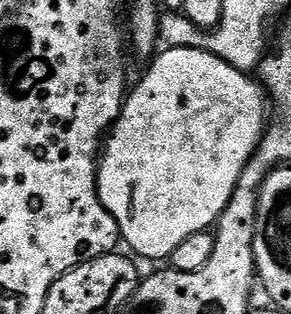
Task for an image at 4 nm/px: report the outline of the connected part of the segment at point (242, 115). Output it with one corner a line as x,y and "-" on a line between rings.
168,47
163,51
165,53
160,53
153,59
152,66
144,73
144,78
137,85
135,82
131,86
125,103
120,108
120,117
112,124
111,130
107,134
106,144
103,146
102,156
98,161
96,174
96,189
100,193
106,211
110,211
110,215
114,215
114,219
118,223
123,244
125,246
128,244
133,249
131,252
137,258
145,257
148,261
160,261
163,257
164,260
171,258
174,247
178,247
178,243
182,243
182,239
190,239
190,235
211,230
215,226
217,219
226,207
226,203
230,203
238,179
248,165
248,160
255,155
256,148
260,145
260,139
266,128
266,118
270,113
269,106
266,104
266,94
259,80
252,78
251,81
248,78
251,76
245,70
230,67
230,63
218,59
207,49
174,49

